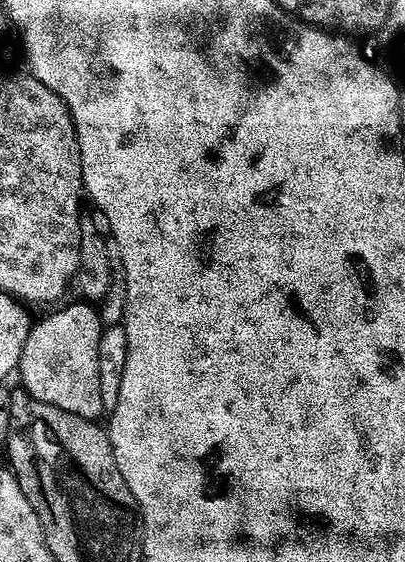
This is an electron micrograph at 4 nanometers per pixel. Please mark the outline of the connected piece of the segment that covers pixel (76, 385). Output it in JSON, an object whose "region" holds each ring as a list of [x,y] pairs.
{"region":[[[76,299],[73,305],[63,305],[56,307],[61,307],[61,309],[53,308],[48,311],[53,311],[53,313],[46,314],[37,325],[35,322],[29,328],[20,352],[19,384],[30,396],[42,403],[50,403],[54,407],[62,407],[62,411],[82,415],[82,419],[96,421],[99,413],[105,412],[102,403],[102,387],[98,387],[98,343],[102,332],[102,322],[95,304],[83,299]]]}

